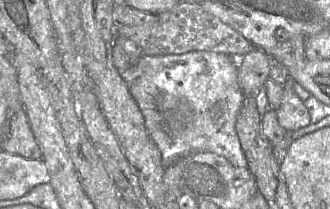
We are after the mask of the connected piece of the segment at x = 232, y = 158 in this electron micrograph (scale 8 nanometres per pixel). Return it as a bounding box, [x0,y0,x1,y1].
[121,51,248,168]

